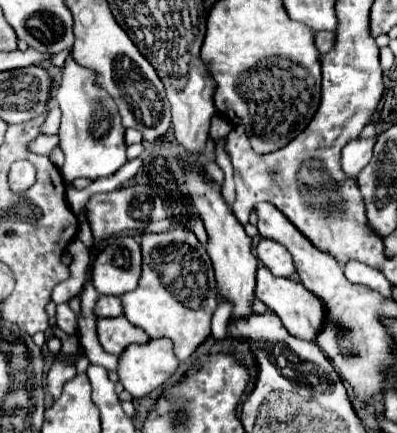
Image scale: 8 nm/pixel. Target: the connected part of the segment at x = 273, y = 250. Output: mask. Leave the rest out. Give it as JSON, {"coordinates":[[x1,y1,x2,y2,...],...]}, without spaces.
{"coordinates":[[260,239,258,247,256,247,258,259,278,277,292,277,294,275,294,263,292,263,292,255,288,253,288,249,284,245,280,245,278,241,272,239]]}

